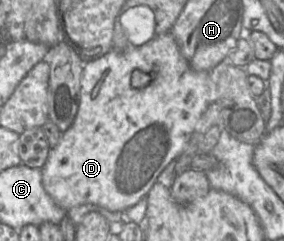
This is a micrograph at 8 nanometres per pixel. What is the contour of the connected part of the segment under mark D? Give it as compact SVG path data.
M171 32L154 37L142 46L129 46L124 51L110 50L107 54L85 63L81 78L80 103L75 119L72 125L61 134L58 145L50 149L48 158L41 168L42 184L46 193L56 205L67 211L76 206L94 204L112 212L125 212L138 203L142 197L146 197L165 167L181 154L198 120L209 106L209 77L210 72L195 71L191 68L181 54Z

